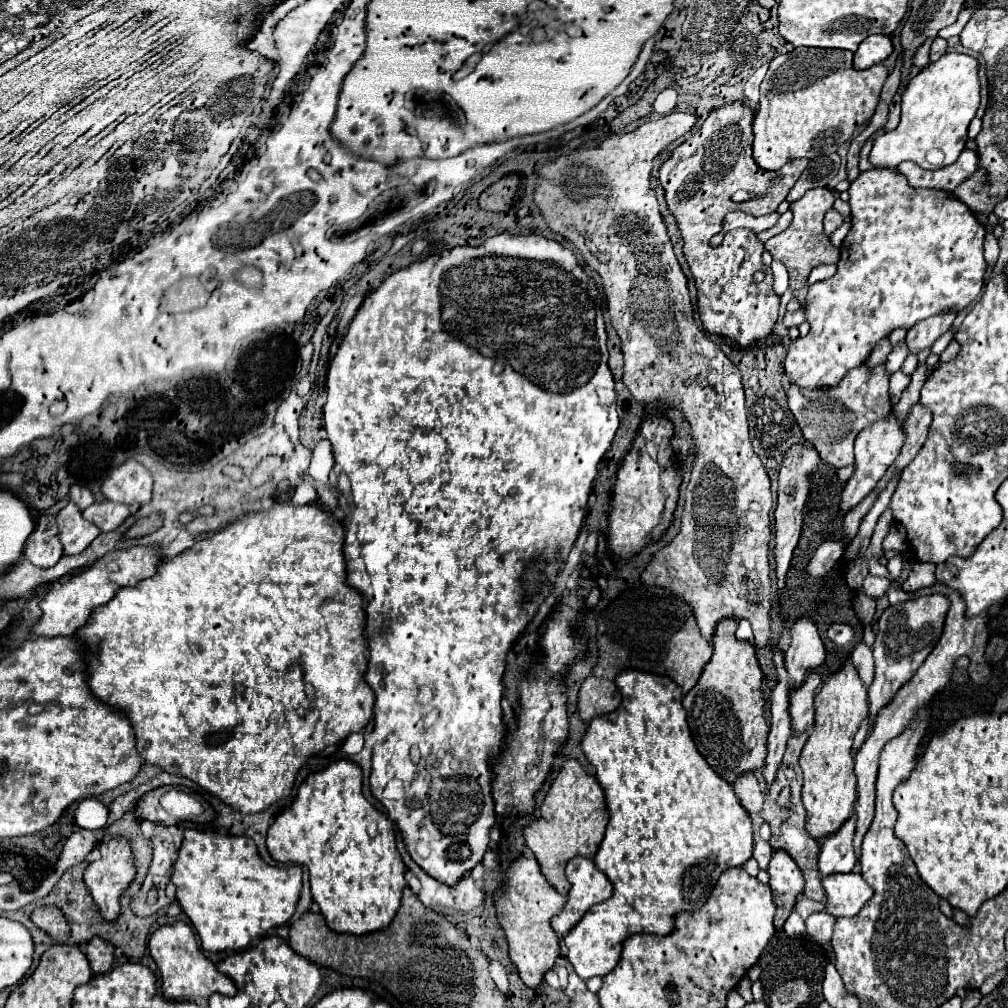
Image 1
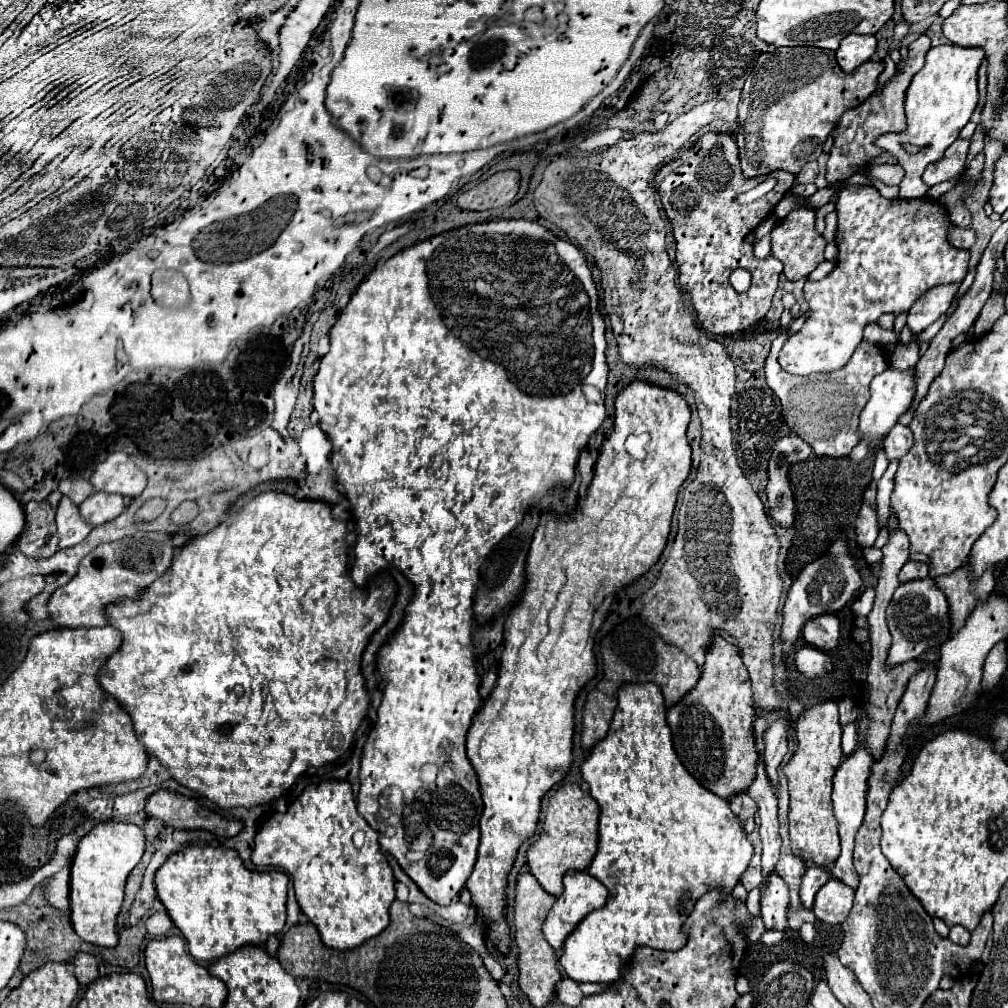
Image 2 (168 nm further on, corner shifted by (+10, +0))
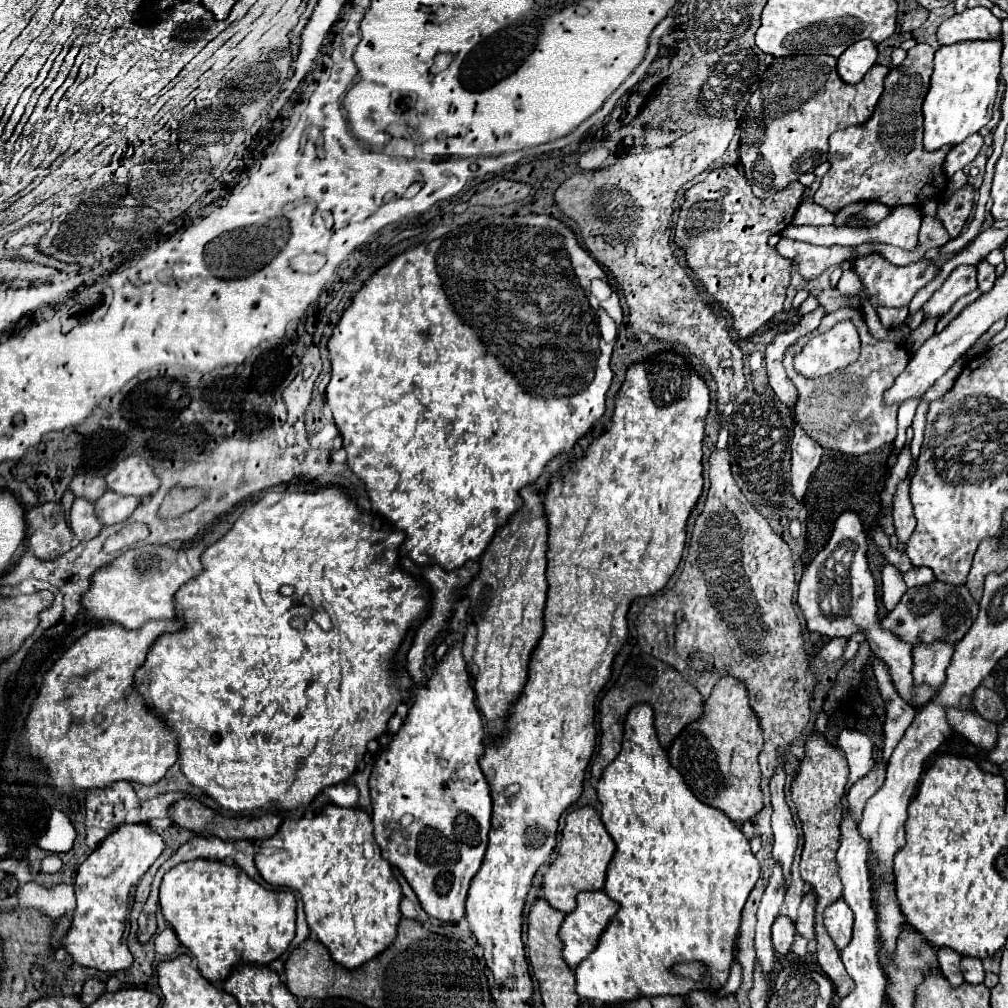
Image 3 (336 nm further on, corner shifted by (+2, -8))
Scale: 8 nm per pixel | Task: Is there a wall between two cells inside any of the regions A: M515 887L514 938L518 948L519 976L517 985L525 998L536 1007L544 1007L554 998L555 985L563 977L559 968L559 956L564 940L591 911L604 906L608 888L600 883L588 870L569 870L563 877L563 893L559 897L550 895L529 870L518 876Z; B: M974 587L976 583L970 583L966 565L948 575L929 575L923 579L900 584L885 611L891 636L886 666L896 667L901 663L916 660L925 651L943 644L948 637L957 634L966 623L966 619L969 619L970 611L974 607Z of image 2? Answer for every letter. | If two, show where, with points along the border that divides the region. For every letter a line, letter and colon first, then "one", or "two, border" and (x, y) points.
A: two, border (556, 897), (541, 925), (541, 932), (545, 940), (557, 953)
B: two, border (932, 576), (935, 585), (945, 597), (948, 605), (949, 636)

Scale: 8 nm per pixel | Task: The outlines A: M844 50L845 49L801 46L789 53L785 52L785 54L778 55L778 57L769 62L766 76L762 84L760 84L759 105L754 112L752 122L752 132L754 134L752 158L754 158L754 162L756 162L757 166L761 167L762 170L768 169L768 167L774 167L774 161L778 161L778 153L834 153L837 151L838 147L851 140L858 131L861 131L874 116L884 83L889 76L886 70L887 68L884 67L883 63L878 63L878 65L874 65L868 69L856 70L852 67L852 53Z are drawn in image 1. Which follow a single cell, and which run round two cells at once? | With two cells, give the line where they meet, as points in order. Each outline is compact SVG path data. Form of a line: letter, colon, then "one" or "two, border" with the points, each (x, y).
A: one

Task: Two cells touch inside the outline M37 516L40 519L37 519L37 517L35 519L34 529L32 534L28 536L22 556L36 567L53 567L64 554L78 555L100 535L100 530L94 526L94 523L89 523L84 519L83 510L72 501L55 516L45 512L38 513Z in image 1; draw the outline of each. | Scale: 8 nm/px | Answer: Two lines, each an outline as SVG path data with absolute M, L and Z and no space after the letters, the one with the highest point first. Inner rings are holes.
M72 501L55 516L59 527L57 535L66 555L82 553L100 535L100 530L84 519L83 510Z
M45 512L37 516L40 519L35 519L34 529L25 543L22 557L36 567L53 567L65 554L57 535L59 527L56 516Z

